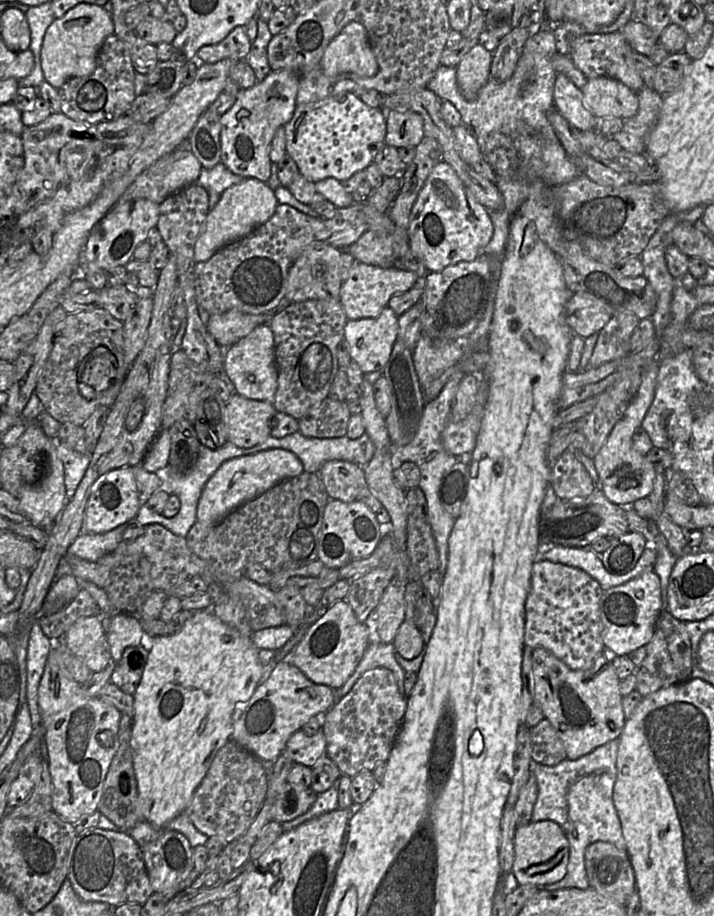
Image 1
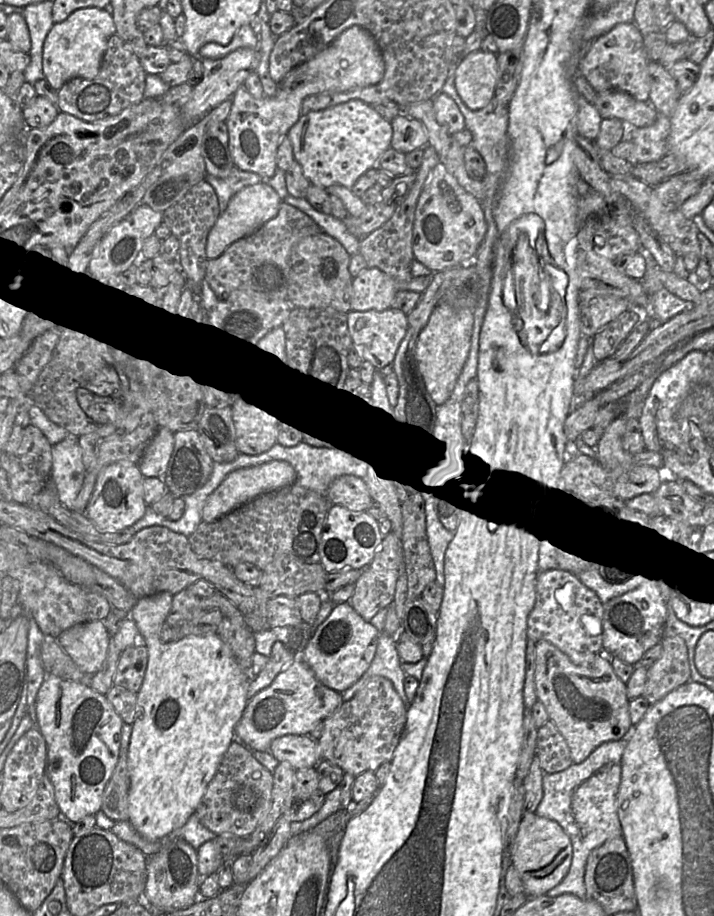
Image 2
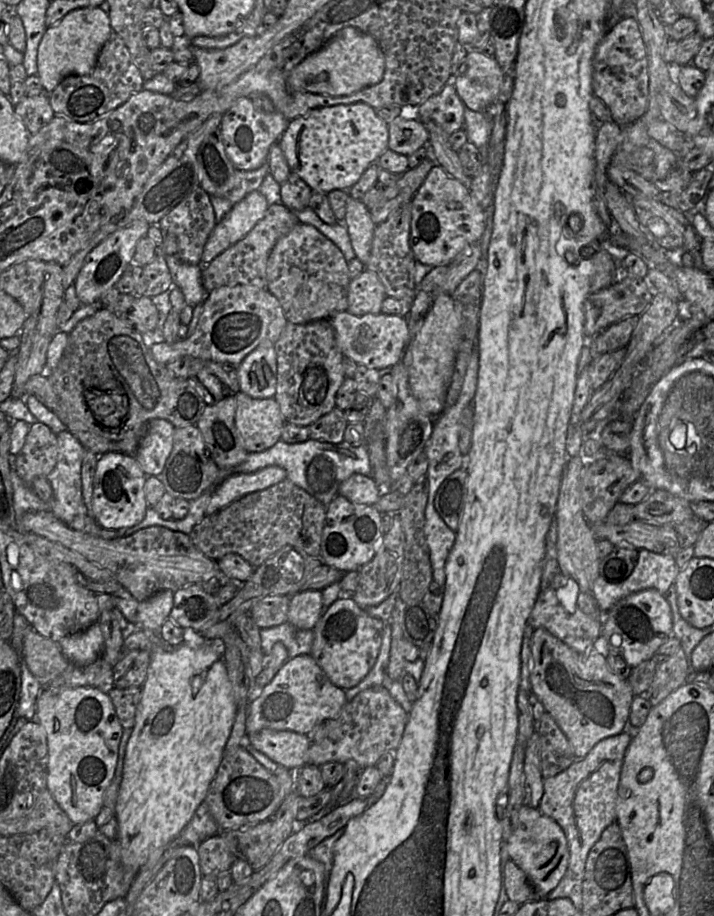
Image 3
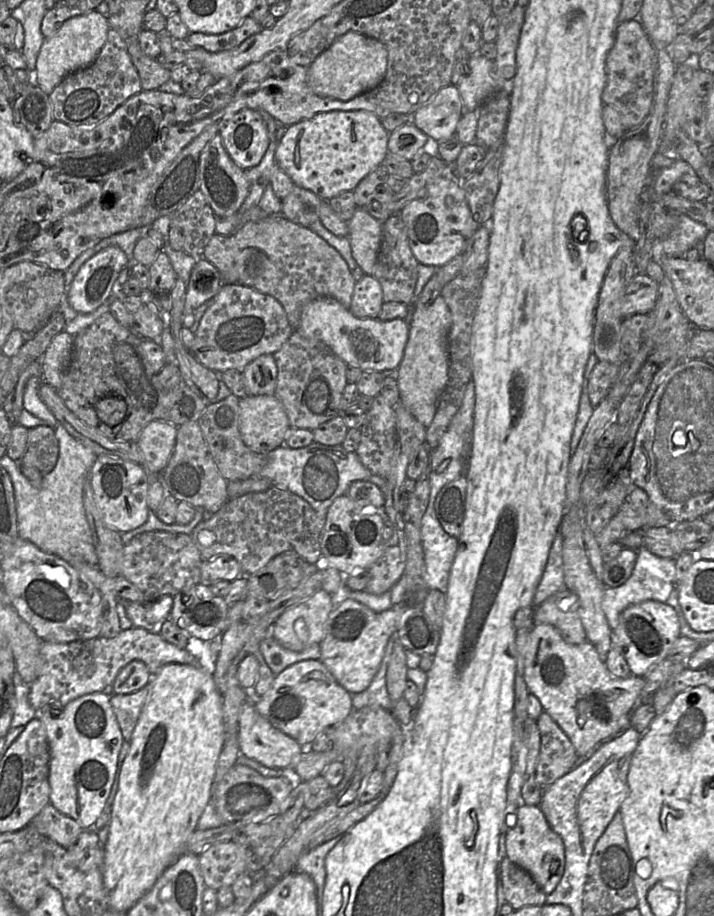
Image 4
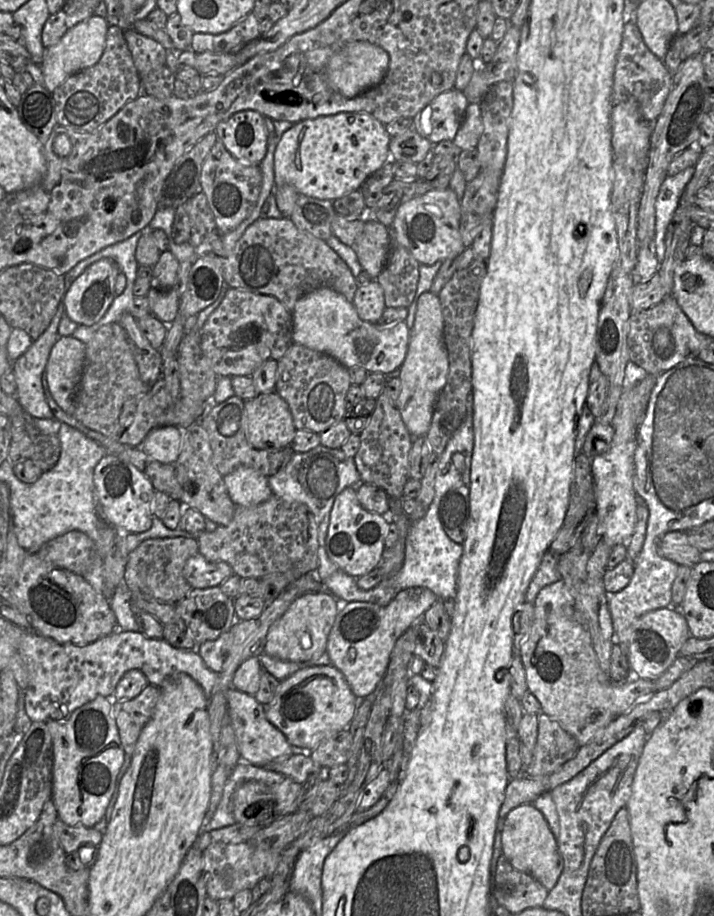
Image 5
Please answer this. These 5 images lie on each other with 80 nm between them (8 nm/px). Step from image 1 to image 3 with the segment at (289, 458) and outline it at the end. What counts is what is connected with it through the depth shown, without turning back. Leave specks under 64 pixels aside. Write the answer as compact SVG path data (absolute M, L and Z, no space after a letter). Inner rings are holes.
M268 466L251 473L233 474L213 488L206 515L214 514L241 497L269 488L286 478L287 473L280 466Z

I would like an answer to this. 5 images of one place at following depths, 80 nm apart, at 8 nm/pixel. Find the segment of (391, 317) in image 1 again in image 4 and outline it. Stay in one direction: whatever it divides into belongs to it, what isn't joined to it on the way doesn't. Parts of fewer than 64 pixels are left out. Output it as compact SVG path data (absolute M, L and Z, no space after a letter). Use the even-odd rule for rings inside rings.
M319 297L304 306L296 329L303 337L325 343L346 364L362 371L397 370L409 338L405 319L382 321L379 318L359 319L350 309L330 297Z

